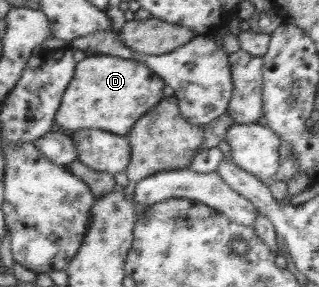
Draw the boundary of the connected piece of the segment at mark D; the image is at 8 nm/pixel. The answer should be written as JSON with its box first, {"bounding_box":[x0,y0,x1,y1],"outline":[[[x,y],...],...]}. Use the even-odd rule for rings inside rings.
{"bounding_box":[55,54,166,136],"outline":[[[90,54],[81,61],[76,62],[76,69],[74,72],[74,77],[71,79],[67,90],[63,93],[61,97],[61,104],[57,109],[57,114],[55,115],[55,128],[61,128],[65,130],[79,130],[79,129],[99,129],[104,130],[113,134],[118,134],[121,136],[127,136],[128,132],[132,130],[133,125],[141,118],[142,114],[149,112],[163,97],[163,87],[166,84],[161,80],[160,76],[157,76],[150,68],[147,68],[141,61],[135,59],[124,59],[121,57],[111,56],[111,55],[99,55],[99,54]]]}

